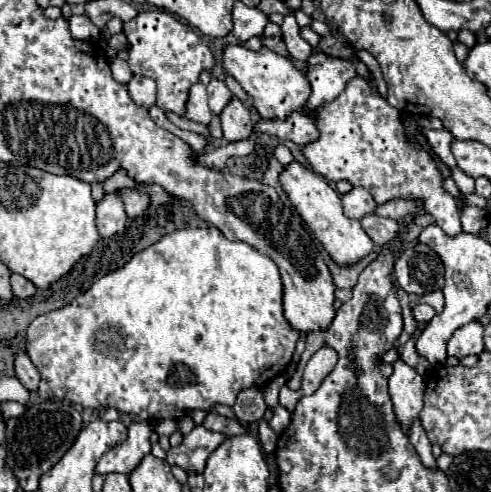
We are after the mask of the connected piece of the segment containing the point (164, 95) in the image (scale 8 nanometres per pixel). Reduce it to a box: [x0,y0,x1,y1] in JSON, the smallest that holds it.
[124,10,214,116]

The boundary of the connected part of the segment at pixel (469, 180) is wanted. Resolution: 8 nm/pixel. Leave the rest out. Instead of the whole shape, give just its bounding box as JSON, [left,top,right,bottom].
[452,168,474,194]

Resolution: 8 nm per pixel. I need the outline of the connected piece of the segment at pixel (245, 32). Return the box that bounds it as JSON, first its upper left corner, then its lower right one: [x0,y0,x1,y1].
[232,2,268,42]

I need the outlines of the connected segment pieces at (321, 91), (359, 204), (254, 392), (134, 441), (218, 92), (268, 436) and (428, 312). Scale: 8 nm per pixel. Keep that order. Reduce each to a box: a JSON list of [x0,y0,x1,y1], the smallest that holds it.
[[306,52,356,110],[342,188,376,220],[232,388,266,422],[94,422,152,474],[208,78,232,116],[260,420,278,454],[412,304,436,322]]

